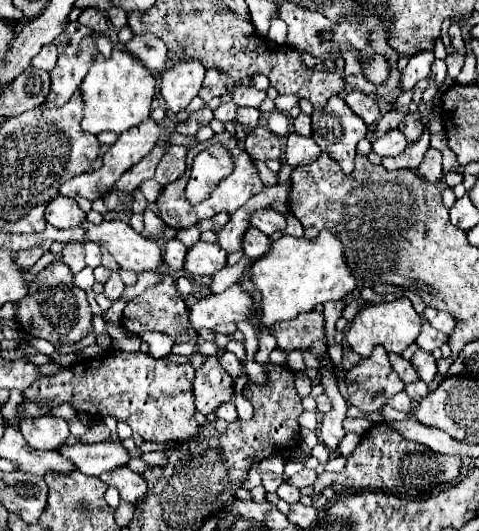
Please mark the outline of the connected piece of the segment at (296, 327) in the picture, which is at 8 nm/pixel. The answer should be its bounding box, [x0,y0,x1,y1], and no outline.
[270,311,326,353]

